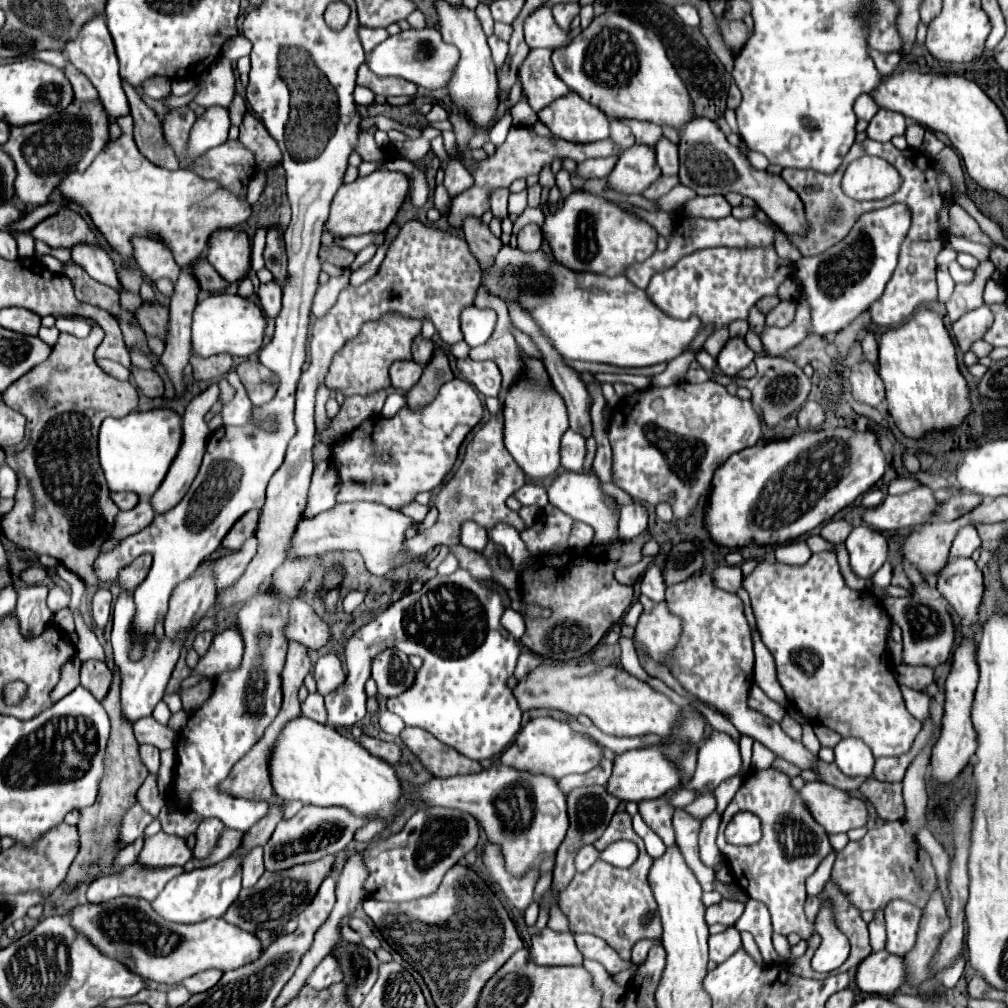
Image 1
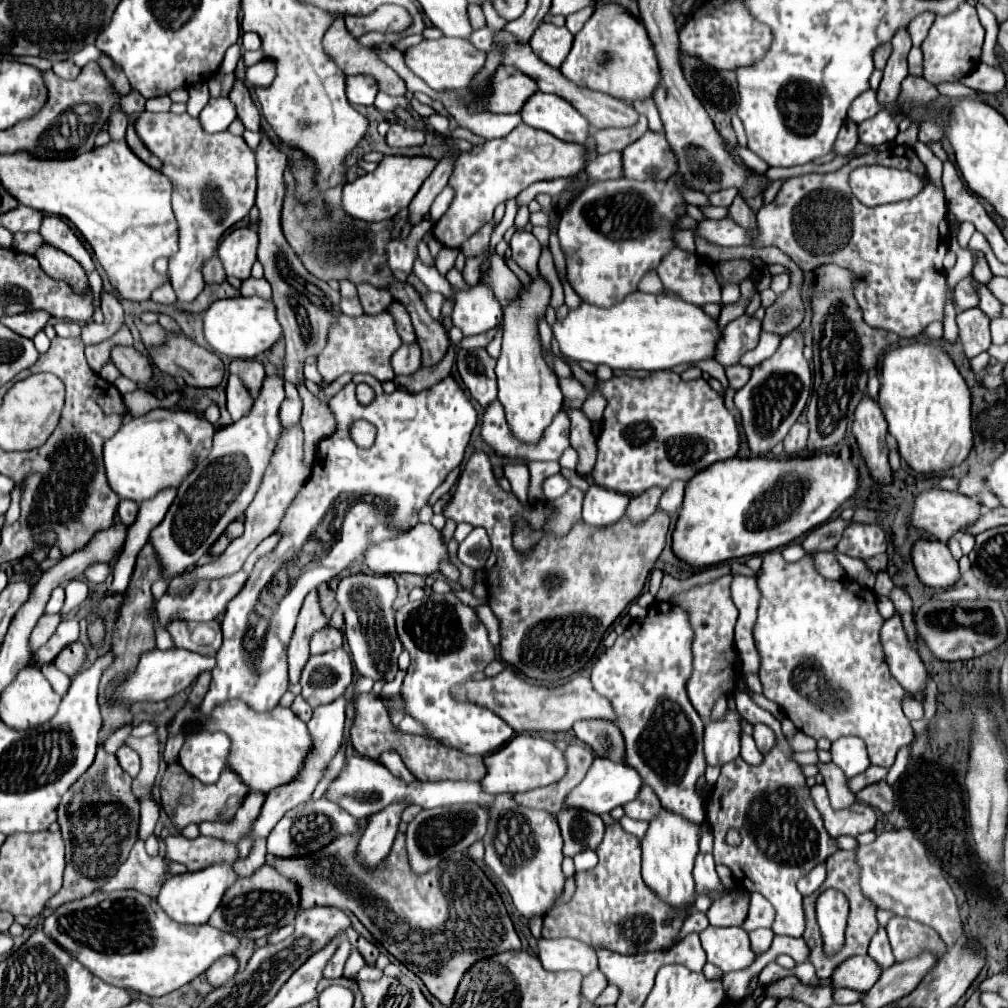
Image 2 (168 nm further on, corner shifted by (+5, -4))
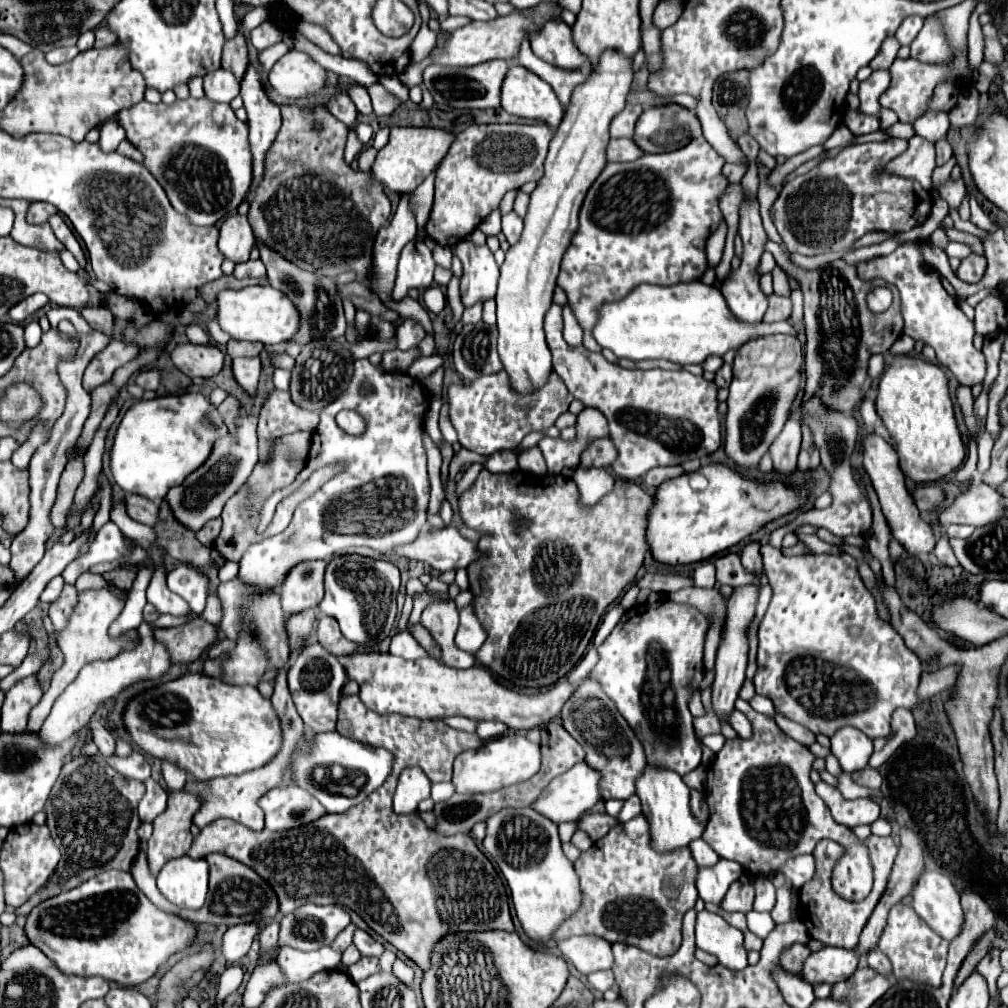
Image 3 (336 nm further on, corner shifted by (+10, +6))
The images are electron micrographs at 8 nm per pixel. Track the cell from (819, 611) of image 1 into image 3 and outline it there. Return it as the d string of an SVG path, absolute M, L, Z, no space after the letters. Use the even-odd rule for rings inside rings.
M762 546L762 560L764 560L764 570L768 576L768 584L772 586L772 600L770 606L760 622L758 628L758 674L754 676L754 684L756 684L756 694L762 694L766 698L770 698L776 706L776 712L806 726L808 730L812 730L814 734L826 734L832 736L838 728L844 726L854 726L858 730L862 730L866 736L874 738L888 738L890 736L890 722L892 722L892 712L898 706L904 708L918 708L922 704L922 700L918 698L918 684L920 684L920 674L922 674L922 664L918 660L918 656L904 644L902 636L898 632L894 632L894 628L890 624L886 624L884 620L878 618L876 612L876 604L872 594L868 592L868 588L864 586L860 574L858 574L858 564L852 556L842 554L842 556L826 556L826 554L812 554L812 556L784 556L780 548L772 548L772 546Z

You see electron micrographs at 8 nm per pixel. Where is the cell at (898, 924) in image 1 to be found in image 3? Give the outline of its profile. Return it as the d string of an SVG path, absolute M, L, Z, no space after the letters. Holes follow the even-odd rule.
M896 904L890 910L888 924L880 936L878 948L882 952L886 952L886 956L890 958L894 976L898 980L900 978L912 978L912 980L920 980L920 982L926 982L932 986L940 986L942 970L946 966L948 942L944 938L940 938L926 922L922 922L922 918L918 918L918 914L914 914L912 906Z

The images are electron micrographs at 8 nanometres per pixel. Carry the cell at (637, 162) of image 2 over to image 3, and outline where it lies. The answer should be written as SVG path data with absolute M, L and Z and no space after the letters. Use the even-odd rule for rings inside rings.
M660 106L642 112L632 138L642 152L656 154L684 148L696 130L700 136L698 120L686 108Z

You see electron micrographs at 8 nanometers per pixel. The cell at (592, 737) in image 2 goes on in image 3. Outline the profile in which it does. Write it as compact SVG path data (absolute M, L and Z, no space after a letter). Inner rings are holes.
M584 678L578 686L578 694L574 694L570 702L566 702L560 716L564 728L586 750L586 762L590 762L590 766L596 766L596 770L602 774L602 798L628 800L632 794L636 794L636 780L640 778L640 774L644 774L646 766L642 746L638 746L634 732L618 714L618 710L614 710L614 704L610 702L610 698L606 698L598 682Z

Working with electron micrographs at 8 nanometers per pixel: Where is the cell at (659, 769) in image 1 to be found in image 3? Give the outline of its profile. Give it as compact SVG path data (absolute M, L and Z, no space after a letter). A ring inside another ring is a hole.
M584 760L574 764L566 774L560 774L550 782L550 786L540 794L538 802L534 802L532 808L536 808L540 814L550 818L552 822L574 822L584 812L592 810L600 800L600 772L588 766Z

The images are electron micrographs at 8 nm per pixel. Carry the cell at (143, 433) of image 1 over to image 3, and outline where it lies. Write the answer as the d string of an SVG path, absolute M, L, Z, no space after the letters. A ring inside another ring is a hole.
M198 391L140 400L128 408L116 430L110 450L112 476L124 492L162 502L170 486L182 482L190 470L196 470L206 460L214 440L226 430L218 410Z

